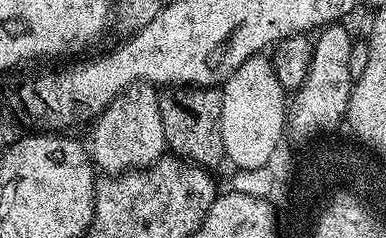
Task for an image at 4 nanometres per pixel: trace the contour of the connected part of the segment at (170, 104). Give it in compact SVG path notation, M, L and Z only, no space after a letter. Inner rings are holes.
M169 87L158 96L165 144L176 156L213 171L226 156L221 141L221 94L209 87Z

